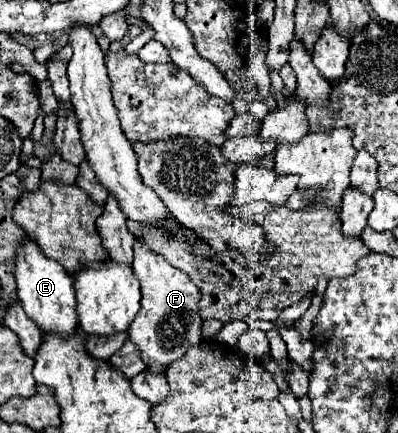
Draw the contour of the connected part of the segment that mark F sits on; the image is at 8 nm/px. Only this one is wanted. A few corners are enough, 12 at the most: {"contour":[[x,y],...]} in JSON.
{"contour":[[134,243],[130,341],[162,373],[202,341],[200,289]]}

